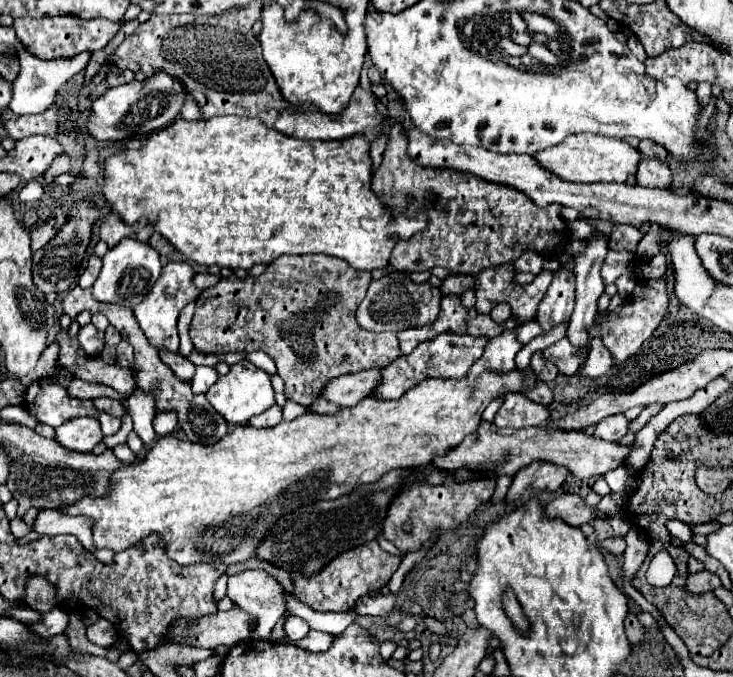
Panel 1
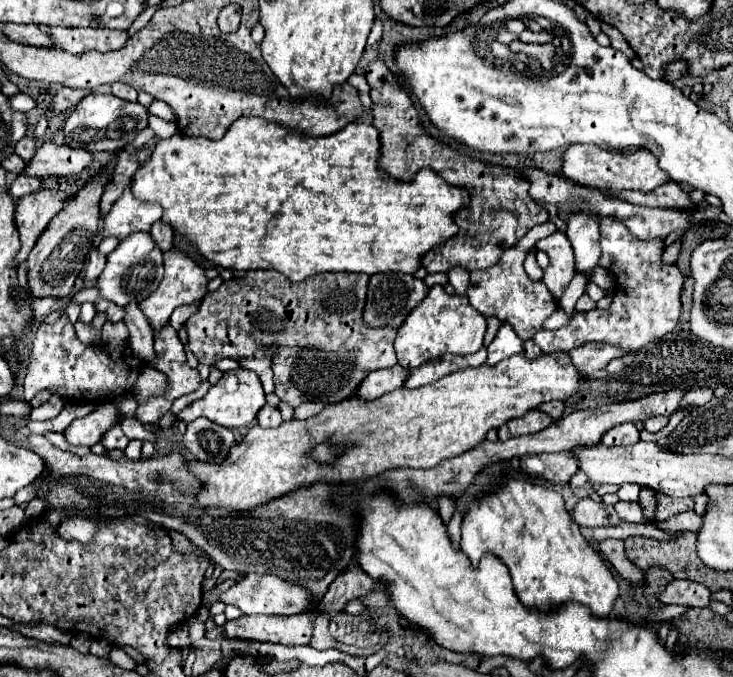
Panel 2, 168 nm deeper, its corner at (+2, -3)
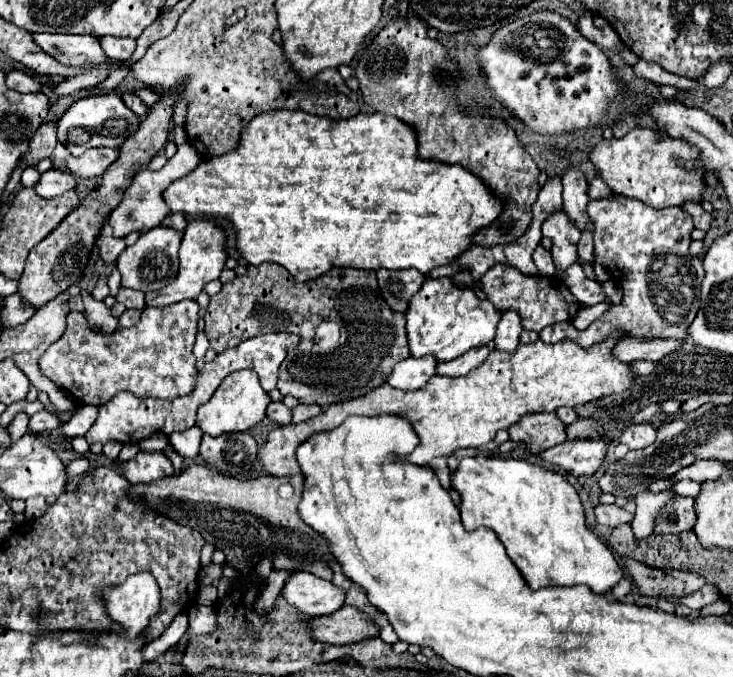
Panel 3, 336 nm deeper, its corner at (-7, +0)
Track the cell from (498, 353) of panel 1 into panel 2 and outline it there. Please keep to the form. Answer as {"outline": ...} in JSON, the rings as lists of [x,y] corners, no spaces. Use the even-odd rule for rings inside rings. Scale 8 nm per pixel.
{"outline":[[[503,323],[501,329],[497,331],[495,339],[487,347],[487,363],[499,363],[511,355],[523,353],[523,341],[515,335],[513,327],[509,323]]]}

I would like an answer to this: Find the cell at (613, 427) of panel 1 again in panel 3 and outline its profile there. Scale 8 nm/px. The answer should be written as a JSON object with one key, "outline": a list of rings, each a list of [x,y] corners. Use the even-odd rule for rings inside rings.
{"outline":[[[630,424],[620,436],[620,442],[626,444],[630,450],[646,448],[654,440],[656,440],[656,430],[650,424]]]}

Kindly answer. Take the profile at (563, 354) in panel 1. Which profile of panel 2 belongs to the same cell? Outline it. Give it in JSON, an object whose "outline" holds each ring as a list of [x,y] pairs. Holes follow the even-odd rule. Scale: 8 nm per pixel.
{"outline":[[[585,343],[579,345],[571,351],[567,351],[571,357],[573,367],[583,375],[583,377],[593,377],[597,371],[605,369],[607,363],[615,357],[623,357],[625,351],[621,347],[605,345],[605,343]]]}

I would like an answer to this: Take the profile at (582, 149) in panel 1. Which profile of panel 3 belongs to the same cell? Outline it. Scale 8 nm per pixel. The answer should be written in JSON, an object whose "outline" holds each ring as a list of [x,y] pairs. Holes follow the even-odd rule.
{"outline":[[[632,128],[624,138],[602,140],[590,154],[590,162],[600,172],[600,178],[612,188],[612,192],[640,200],[654,210],[684,206],[686,202],[700,202],[704,196],[706,180],[698,166],[700,152],[686,140],[660,136],[656,130]],[[678,158],[696,162],[696,168],[680,166]]]}

